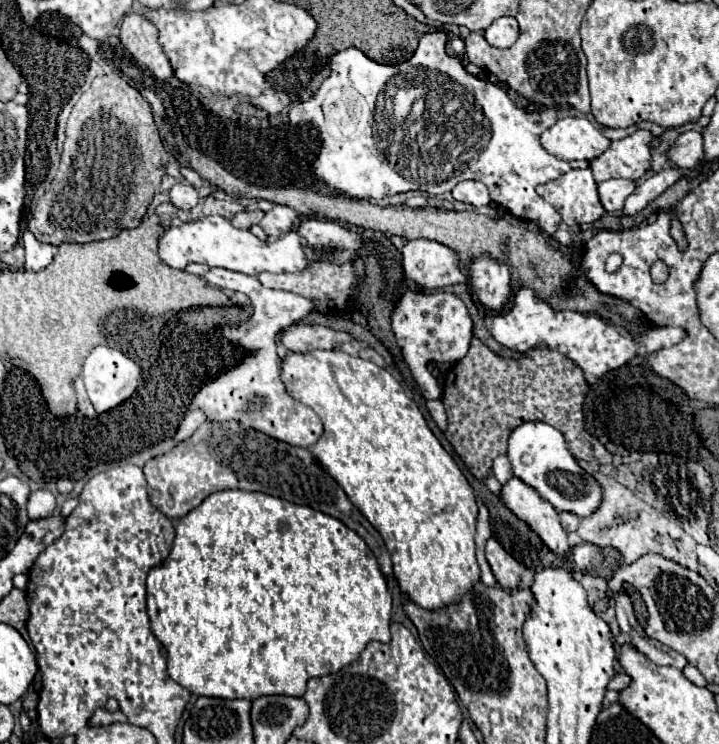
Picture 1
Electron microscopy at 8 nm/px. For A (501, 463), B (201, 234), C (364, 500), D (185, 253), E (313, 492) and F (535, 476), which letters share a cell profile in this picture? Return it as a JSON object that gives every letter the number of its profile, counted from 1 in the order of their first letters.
{"A":1,"B":2,"C":3,"D":2,"E":4,"F":5}

